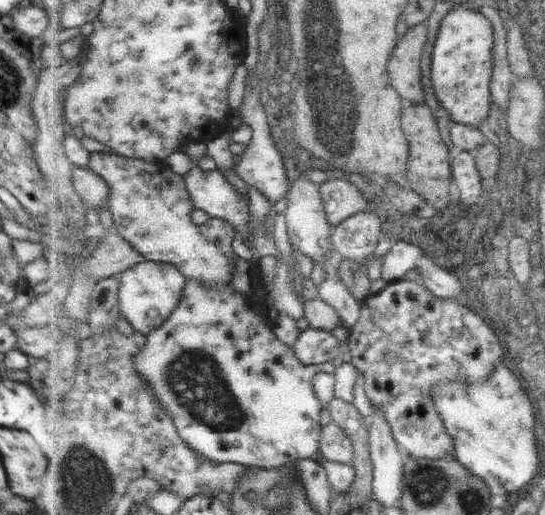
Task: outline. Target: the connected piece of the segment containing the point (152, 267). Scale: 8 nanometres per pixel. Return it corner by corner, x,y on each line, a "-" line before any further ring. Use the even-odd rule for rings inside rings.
149,260
130,268
120,278
123,315
138,332
147,336
155,329
160,329
175,313
183,301
189,280
174,264

